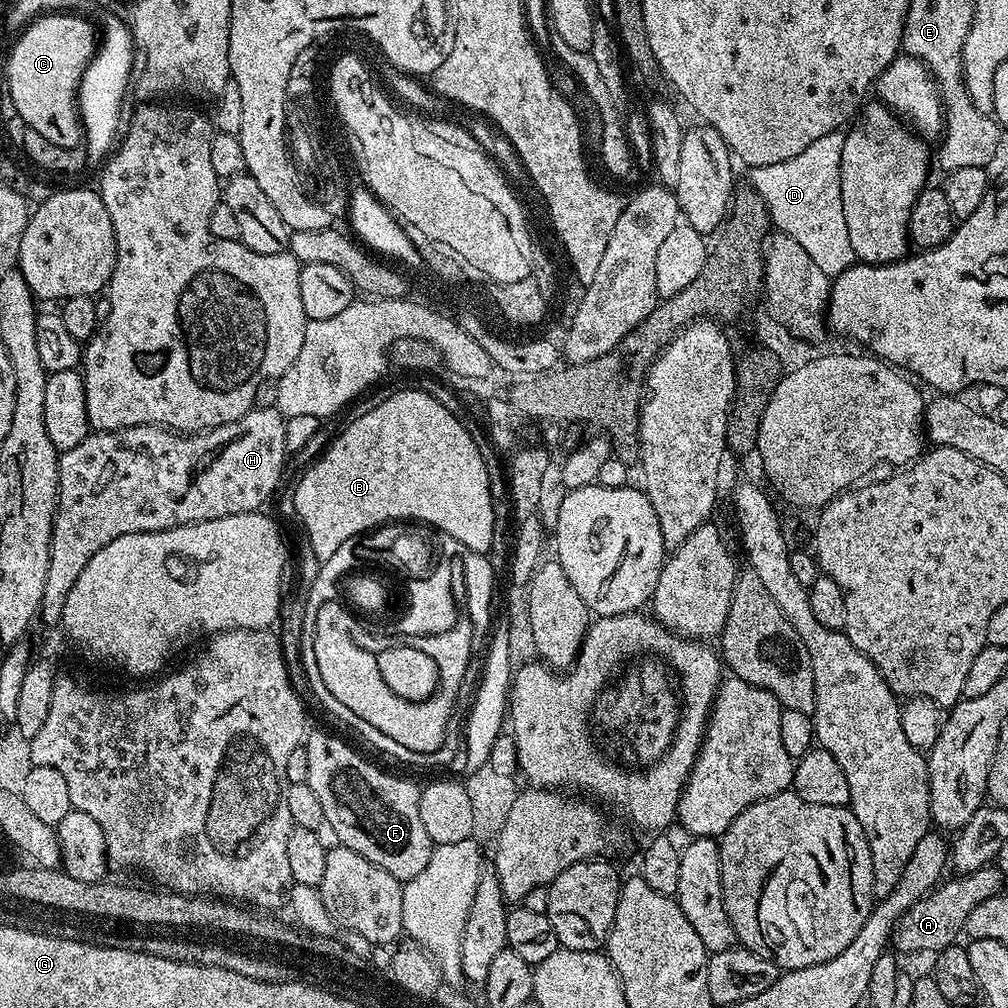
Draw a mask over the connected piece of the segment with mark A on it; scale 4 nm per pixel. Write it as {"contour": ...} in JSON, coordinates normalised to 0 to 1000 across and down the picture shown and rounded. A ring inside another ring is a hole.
{"contour":[[[986,859],[948,867],[945,870],[945,873],[938,872],[930,877],[915,892],[907,895],[907,899],[903,899],[899,907],[895,907],[895,911],[889,916],[889,921],[885,925],[884,932],[890,945],[922,944],[922,946],[928,946],[934,944],[938,938],[949,936],[951,929],[948,928],[953,928],[958,911],[962,911],[966,899],[974,899],[974,895],[991,889],[997,884],[998,871],[994,863]]]}

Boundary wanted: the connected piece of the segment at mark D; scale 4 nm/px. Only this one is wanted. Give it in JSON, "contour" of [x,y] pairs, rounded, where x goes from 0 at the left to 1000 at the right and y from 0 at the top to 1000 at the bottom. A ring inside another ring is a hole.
{"contour":[[[836,130],[815,133],[815,137],[804,141],[796,153],[780,157],[780,161],[746,167],[744,171],[744,185],[756,196],[763,219],[771,222],[769,225],[773,229],[788,236],[788,240],[792,240],[792,244],[804,252],[812,268],[823,276],[836,272],[849,258],[839,232],[839,216],[835,216],[833,165],[836,140]]]}

